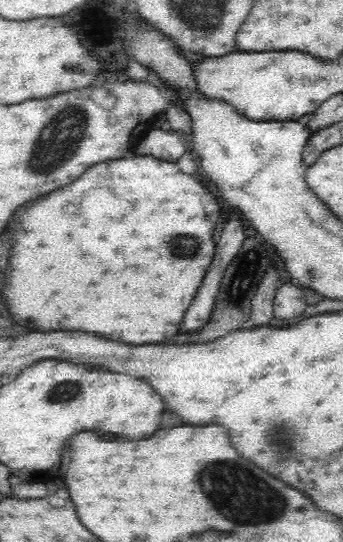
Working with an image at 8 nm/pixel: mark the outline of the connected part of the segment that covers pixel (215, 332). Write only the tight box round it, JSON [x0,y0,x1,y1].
[168,236,270,344]

